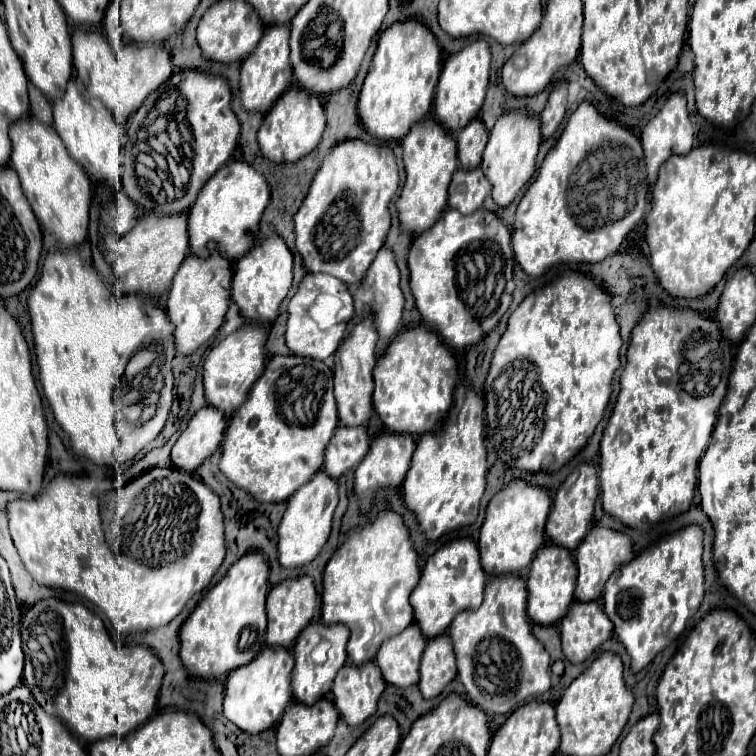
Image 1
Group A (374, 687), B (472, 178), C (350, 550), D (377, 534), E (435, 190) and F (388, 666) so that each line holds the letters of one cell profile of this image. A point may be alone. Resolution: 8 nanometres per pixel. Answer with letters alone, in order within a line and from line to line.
A
B
C D
E
F

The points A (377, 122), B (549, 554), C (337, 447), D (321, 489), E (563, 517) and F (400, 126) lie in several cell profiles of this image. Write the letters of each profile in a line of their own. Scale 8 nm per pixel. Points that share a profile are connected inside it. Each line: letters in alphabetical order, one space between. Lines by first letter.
A F
B
C
D
E

